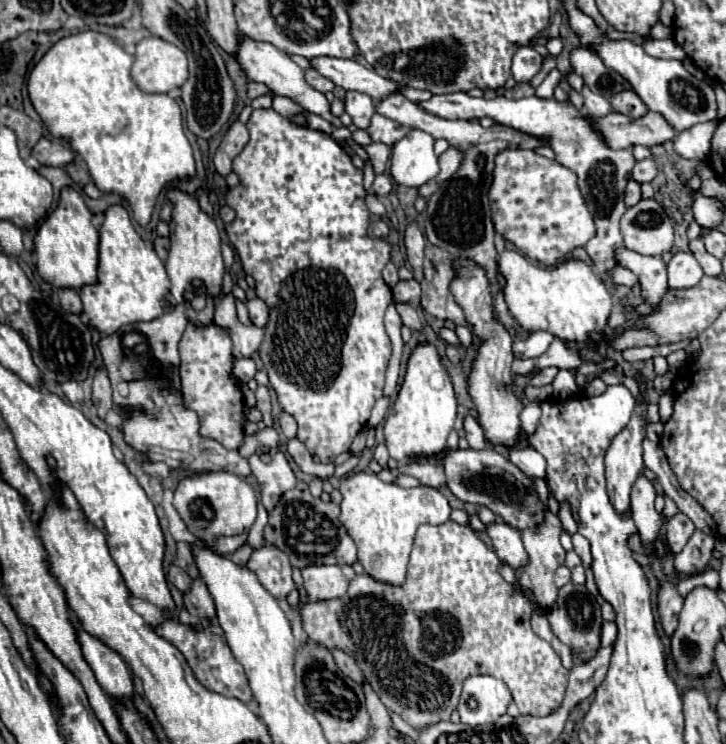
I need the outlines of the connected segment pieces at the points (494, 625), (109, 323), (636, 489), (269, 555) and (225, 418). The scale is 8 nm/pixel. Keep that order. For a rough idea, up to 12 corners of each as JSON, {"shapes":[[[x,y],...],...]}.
{"shapes":[[[453,520],[421,524],[405,584],[357,574],[303,602],[387,710],[449,720],[463,680],[547,716],[569,670],[531,602]],[[109,206],[97,282],[79,288],[105,336],[153,320],[169,280],[129,212]],[[643,474],[631,488],[631,512],[643,546],[659,538],[653,482]],[[263,544],[247,568],[275,596],[295,584],[285,552]],[[189,320],[181,394],[201,436],[243,446],[227,328]]]}

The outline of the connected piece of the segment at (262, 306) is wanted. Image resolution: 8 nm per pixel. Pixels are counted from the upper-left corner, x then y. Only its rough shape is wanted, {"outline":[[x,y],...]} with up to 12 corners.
{"outline":[[251,298],[247,310],[251,322],[263,328],[269,320],[269,306]]}

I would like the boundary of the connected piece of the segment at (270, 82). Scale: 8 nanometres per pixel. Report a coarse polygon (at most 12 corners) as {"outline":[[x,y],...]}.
{"outline":[[241,38],[237,62],[249,80],[343,126],[325,94],[273,44]]}

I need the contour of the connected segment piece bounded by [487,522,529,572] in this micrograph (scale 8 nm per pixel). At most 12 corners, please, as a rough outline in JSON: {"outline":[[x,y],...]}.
{"outline":[[509,524],[487,526],[497,556],[517,572],[529,564],[521,534]]}

